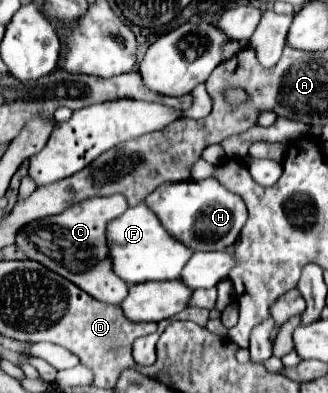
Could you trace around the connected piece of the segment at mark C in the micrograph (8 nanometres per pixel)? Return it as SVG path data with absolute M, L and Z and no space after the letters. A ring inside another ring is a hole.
M122 195L92 197L86 201L74 203L72 207L68 207L58 215L42 217L24 225L16 233L16 247L28 259L38 261L50 271L70 279L94 299L102 303L118 305L128 291L128 283L122 279L116 279L114 271L110 271L110 257L108 257L104 231L106 231L106 223L122 215L126 209L128 209L128 203Z

